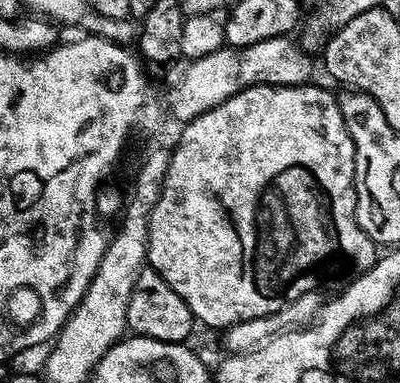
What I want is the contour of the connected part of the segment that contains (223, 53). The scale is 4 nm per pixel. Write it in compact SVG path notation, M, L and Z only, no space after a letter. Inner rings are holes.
M289 36L271 37L253 45L244 48L235 48L230 46L222 46L215 51L192 59L189 65L180 76L177 86L173 87L169 92L169 104L167 100L167 108L171 110L172 116L179 120L181 124L189 123L198 117L199 114L205 113L209 109L222 104L229 97L233 97L242 89L255 84L271 84L283 85L285 87L293 87L295 85L308 83L312 79L313 62L312 55L305 51L296 41L295 43Z

